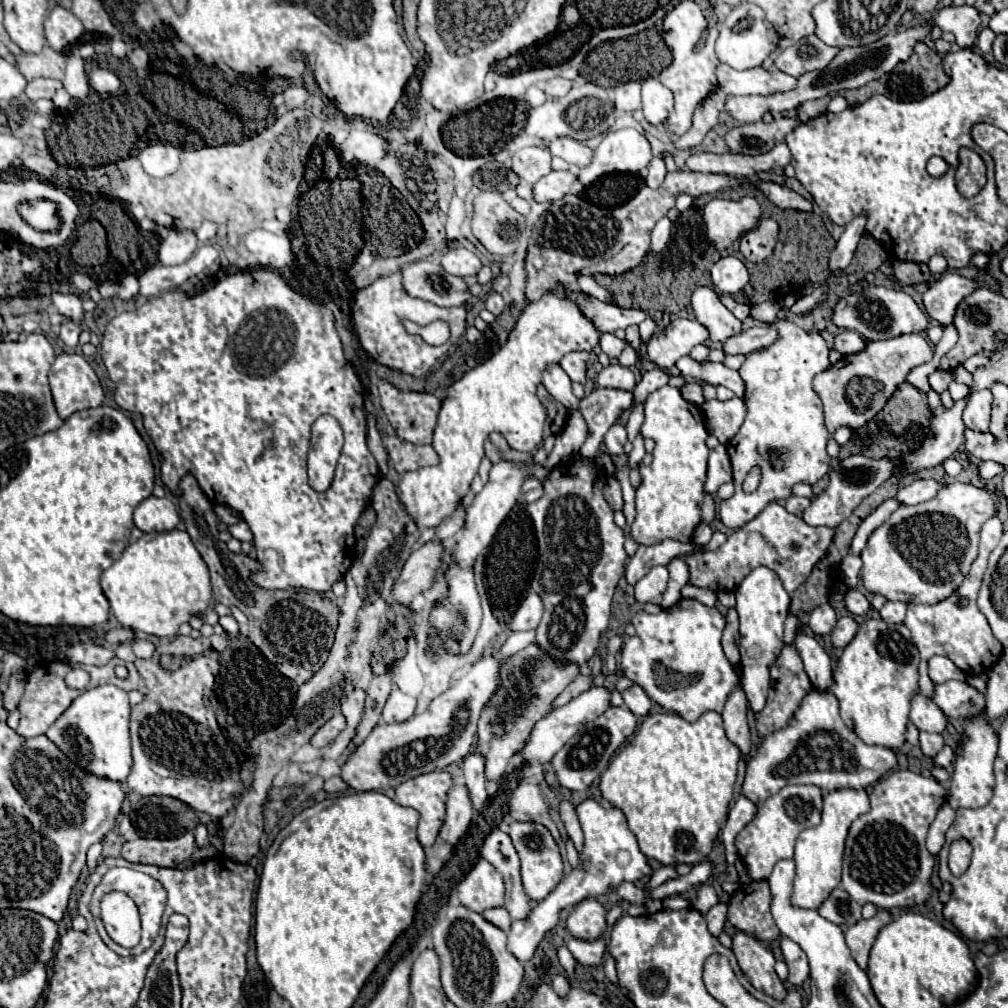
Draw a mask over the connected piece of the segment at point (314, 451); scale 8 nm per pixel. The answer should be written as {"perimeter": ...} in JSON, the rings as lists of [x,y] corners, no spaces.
{"perimeter":[[[321,416],[313,424],[311,450],[309,450],[309,486],[317,492],[331,488],[335,464],[343,446],[343,432],[333,416]]]}

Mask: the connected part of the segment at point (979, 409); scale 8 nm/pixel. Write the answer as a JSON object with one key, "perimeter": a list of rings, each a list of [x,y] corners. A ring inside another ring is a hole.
{"perimeter":[[[979,390],[967,396],[967,406],[963,410],[963,422],[975,432],[989,430],[989,412],[991,412],[991,392]]]}

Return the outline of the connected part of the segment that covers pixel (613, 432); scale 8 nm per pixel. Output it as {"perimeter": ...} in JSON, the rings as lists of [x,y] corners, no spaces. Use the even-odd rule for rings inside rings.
{"perimeter":[[[621,424],[611,426],[609,432],[605,434],[605,440],[603,440],[603,442],[605,442],[605,446],[607,446],[607,450],[609,450],[611,454],[615,454],[615,456],[623,454],[623,444],[627,442],[625,426],[621,426]]]}

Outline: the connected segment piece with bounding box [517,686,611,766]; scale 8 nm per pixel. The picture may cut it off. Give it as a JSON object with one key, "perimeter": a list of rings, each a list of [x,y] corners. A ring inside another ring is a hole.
{"perimeter":[[[593,686],[589,688],[587,692],[583,692],[581,696],[573,698],[569,704],[561,706],[561,708],[555,708],[551,710],[545,718],[541,718],[535,726],[533,726],[533,732],[529,736],[529,740],[525,742],[525,746],[517,752],[521,756],[521,764],[523,766],[537,766],[537,764],[545,764],[549,762],[561,748],[563,744],[575,736],[587,722],[595,720],[599,714],[603,714],[607,708],[609,708],[609,698],[611,698],[611,692],[603,686]]]}

